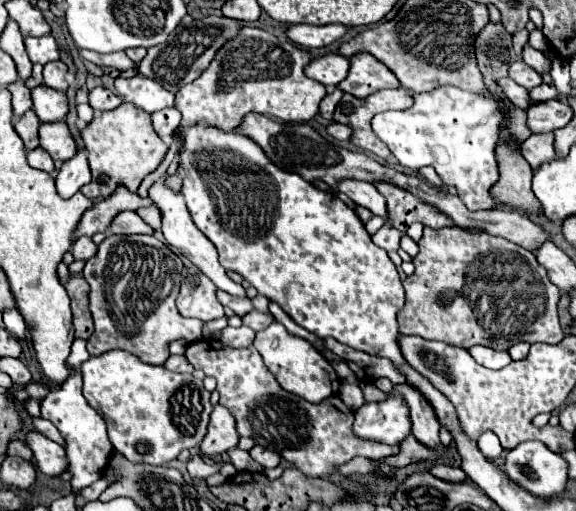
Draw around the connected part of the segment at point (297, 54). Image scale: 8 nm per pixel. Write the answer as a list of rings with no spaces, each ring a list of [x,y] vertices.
[[[245,25],[239,37],[225,43],[223,49],[217,51],[211,67],[199,75],[187,87],[177,91],[175,107],[181,111],[183,119],[177,127],[177,133],[171,135],[171,147],[167,151],[159,167],[150,173],[139,186],[137,193],[141,197],[148,196],[148,190],[153,183],[162,177],[175,156],[181,149],[179,139],[185,137],[191,125],[207,123],[213,127],[221,127],[223,131],[233,131],[243,115],[247,113],[263,113],[267,117],[277,117],[287,123],[303,123],[313,119],[319,113],[319,103],[327,95],[325,87],[313,79],[309,79],[303,69],[311,63],[311,53],[293,45],[291,41],[279,41],[275,35]]]

